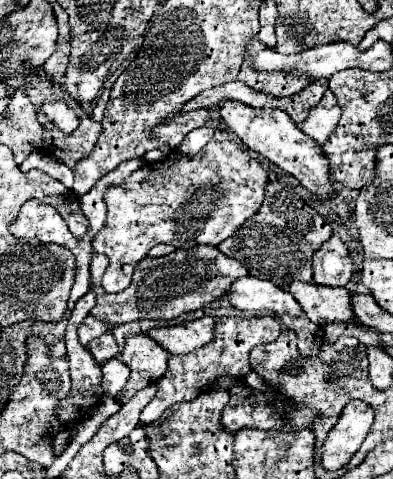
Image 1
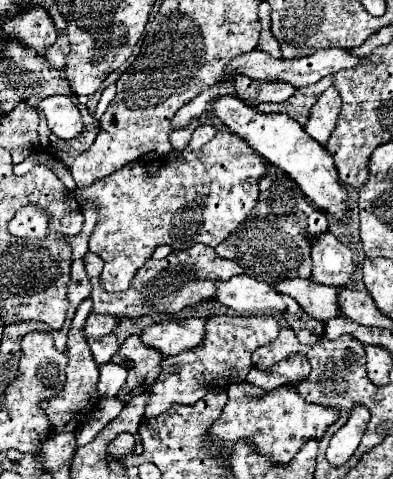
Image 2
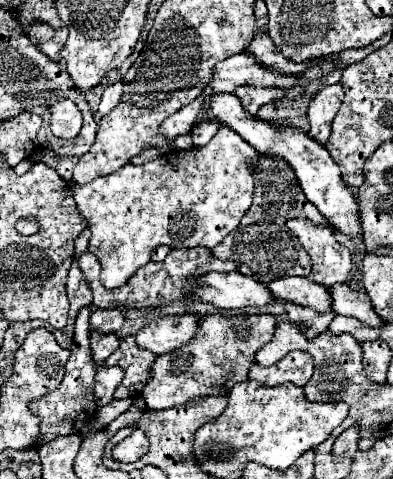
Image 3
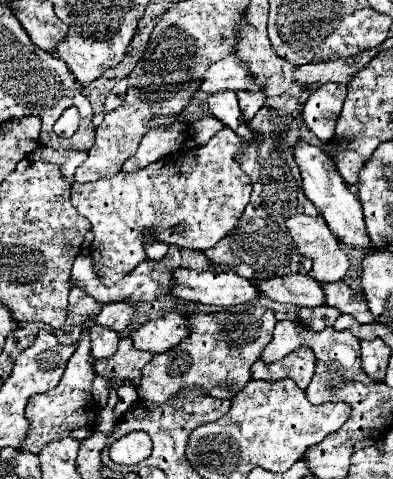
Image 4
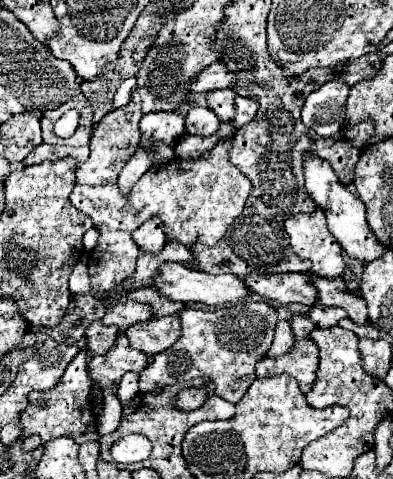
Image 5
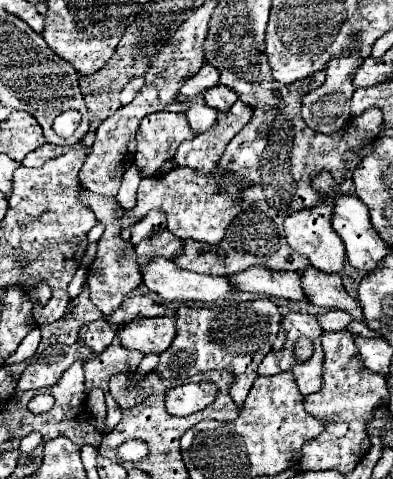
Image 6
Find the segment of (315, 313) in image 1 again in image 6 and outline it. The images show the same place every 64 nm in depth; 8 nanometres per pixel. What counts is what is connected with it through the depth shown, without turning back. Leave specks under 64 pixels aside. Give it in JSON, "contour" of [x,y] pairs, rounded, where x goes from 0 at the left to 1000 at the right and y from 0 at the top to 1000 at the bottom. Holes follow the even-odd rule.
{"contour":[[[641,555],[611,572],[580,576],[606,605],[646,610],[672,622],[718,622],[748,630],[784,630],[758,568],[702,568],[672,555]]]}

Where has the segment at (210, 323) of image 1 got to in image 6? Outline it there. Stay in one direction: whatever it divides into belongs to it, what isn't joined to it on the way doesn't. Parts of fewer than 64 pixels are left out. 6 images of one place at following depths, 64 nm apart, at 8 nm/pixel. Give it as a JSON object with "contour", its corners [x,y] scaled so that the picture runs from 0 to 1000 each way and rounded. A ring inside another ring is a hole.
{"contour":[[[407,660],[407,664],[346,664],[331,676],[300,685],[300,706],[316,727],[351,731],[361,739],[407,739],[417,735],[448,701],[448,664]]]}

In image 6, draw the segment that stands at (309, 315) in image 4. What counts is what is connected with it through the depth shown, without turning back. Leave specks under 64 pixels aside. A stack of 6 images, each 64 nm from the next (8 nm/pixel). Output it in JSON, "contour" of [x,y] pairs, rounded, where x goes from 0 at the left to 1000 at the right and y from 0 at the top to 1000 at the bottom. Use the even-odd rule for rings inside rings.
{"contour":[[[835,647],[830,656],[809,656],[804,668],[819,681],[819,689],[855,693],[855,689],[880,685],[880,676],[896,672],[896,660],[885,660],[885,651],[875,647]]]}

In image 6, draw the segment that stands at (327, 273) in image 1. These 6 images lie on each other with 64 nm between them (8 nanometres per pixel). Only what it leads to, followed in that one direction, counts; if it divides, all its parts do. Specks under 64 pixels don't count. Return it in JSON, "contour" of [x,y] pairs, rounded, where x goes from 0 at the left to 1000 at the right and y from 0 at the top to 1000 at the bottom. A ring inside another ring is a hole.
{"contour":[[[809,426],[809,430],[789,434],[789,438],[738,447],[723,459],[723,489],[728,489],[728,501],[733,501],[738,518],[753,522],[758,530],[779,534],[804,564],[830,568],[830,572],[860,572],[875,559],[880,526],[875,526],[870,501],[845,484],[840,447],[845,447],[845,430],[840,426]]]}

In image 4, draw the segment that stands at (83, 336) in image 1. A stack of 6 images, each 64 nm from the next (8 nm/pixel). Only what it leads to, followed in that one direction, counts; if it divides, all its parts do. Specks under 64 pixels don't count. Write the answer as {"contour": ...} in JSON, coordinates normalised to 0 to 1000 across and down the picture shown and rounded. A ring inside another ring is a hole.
{"contour":[[[275,635],[260,639],[249,660],[239,660],[239,672],[290,693],[310,693],[336,672],[336,664],[341,664],[341,643],[331,635]]]}

